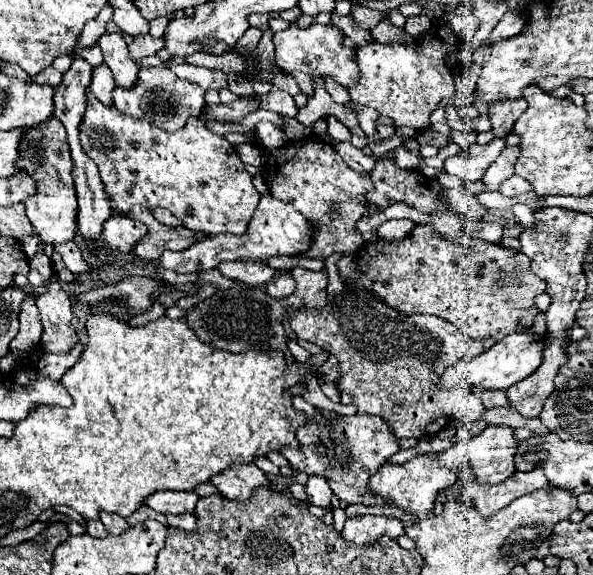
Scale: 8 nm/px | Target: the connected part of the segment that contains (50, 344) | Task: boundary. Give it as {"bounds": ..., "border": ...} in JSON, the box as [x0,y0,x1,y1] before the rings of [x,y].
{"bounds":[36,281,78,353],"border":[[[58,281],[48,283],[48,291],[38,295],[36,307],[42,323],[42,351],[70,353],[78,345],[78,335],[72,327],[72,301]]]}

